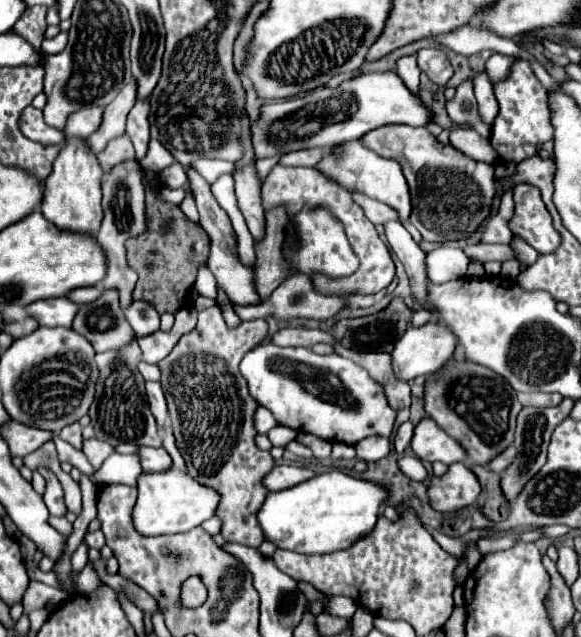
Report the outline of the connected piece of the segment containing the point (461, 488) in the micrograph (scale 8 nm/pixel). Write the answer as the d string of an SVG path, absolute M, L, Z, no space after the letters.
M455 462L443 476L431 478L429 486L431 504L439 512L451 512L473 504L479 492L479 480L463 462Z

